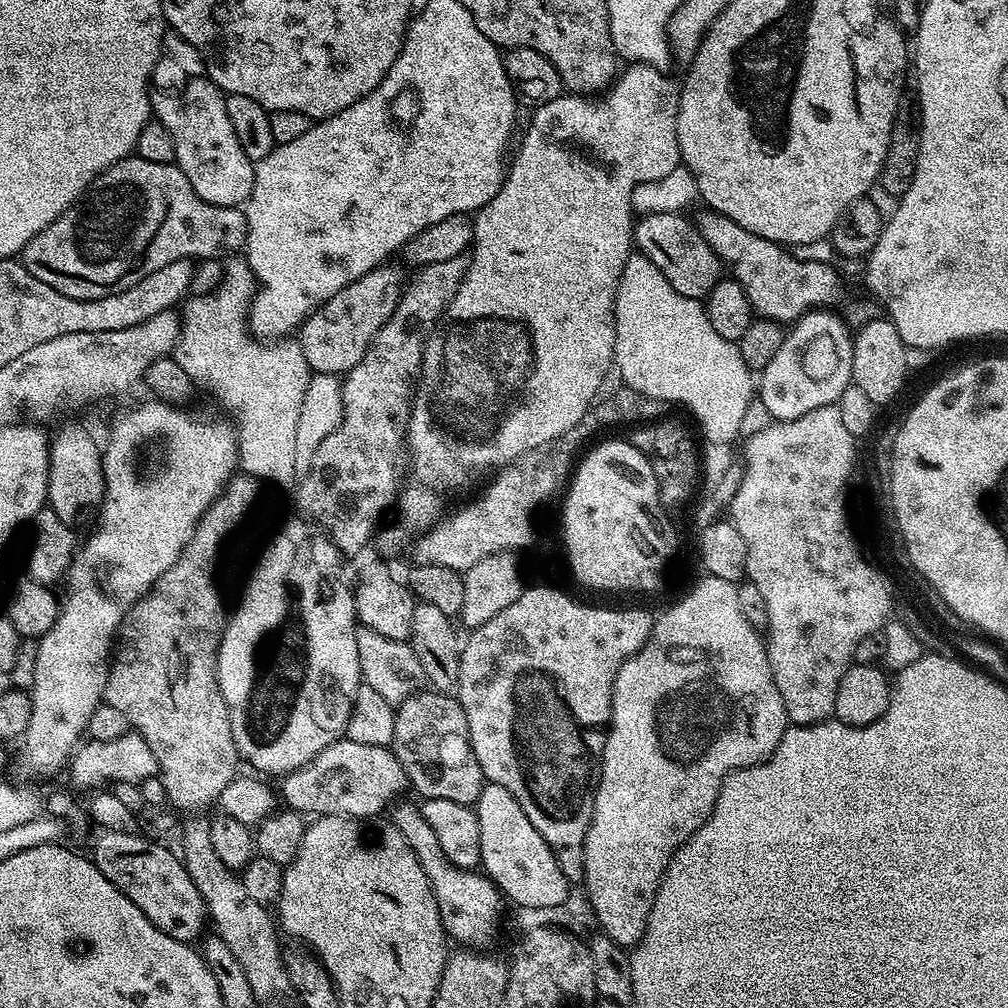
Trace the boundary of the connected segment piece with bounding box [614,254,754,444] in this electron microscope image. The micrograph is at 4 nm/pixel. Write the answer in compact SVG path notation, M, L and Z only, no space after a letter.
M633 254L629 256L620 275L620 285L616 287L616 359L615 367L620 367L620 376L627 387L646 394L655 400L685 404L696 415L704 440L709 444L735 441L748 407L754 404L754 376L746 366L739 347L733 341L722 338L708 324L708 313L700 300L678 294L674 286L650 262L650 258Z

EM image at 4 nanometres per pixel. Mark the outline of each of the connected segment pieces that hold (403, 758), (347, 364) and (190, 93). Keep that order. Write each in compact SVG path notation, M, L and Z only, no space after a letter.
M435 690L424 691L413 692L396 708L394 738L390 747L396 753L405 774L408 775L411 791L416 791L424 800L433 800L450 796L450 790L456 790L456 782L460 782L462 774L472 774L474 777L474 772L480 769L480 763L472 749L466 714L462 710L459 699L455 695Z
M381 266L362 274L362 278L350 282L350 286L338 290L338 294L325 300L300 325L298 343L313 373L346 374L358 366L380 332L380 327L396 315L396 304L405 280L398 269L388 267Z
M192 78L187 81L181 96L167 96L164 92L153 91L152 111L155 119L166 130L170 130L170 138L174 138L176 151L175 165L186 174L190 186L194 186L194 194L214 206L230 206L235 208L247 201L248 195L254 190L254 174L256 165L253 160L246 158L242 145L234 135L234 126L230 126L230 117L226 114L225 93L221 92L211 80L207 78Z

